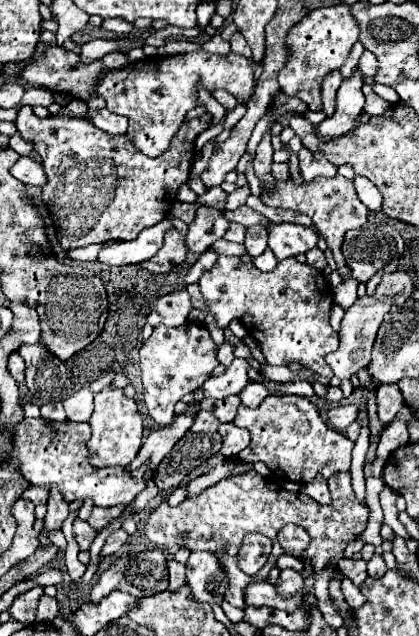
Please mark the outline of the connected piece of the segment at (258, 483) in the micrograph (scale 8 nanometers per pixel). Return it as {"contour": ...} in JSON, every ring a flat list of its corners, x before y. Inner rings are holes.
{"contour":[[246,471,240,475,232,475,228,479,218,481,216,485,208,487,204,493,190,497,182,501,176,507,170,507,166,503,160,503,160,507,154,509,150,515,144,535,148,541,154,543,156,549,162,549,164,553,174,555,180,547,188,547,192,551,218,551,220,563,224,565,228,573,228,589,224,593,226,601,234,607,244,609,246,607,246,597,244,589,250,583,264,581,268,577,268,571,276,565,276,559,284,553,282,547,278,545,278,531,286,523,298,523,308,529,310,533,310,547,302,557,310,557,314,563,316,573,320,575,324,569,334,567,332,579,344,579,336,563,344,557,344,549,350,541,354,541,368,523,368,507,360,505,350,483,350,473,336,473,328,479,332,503,330,505,320,505,312,497,304,493,292,493,286,491,284,487,272,485,270,479,258,475,256,471],[246,533,262,533,268,539,272,539,272,553,268,557,268,563,256,573,256,575,246,575,238,567,238,551,242,545,242,539]]}

